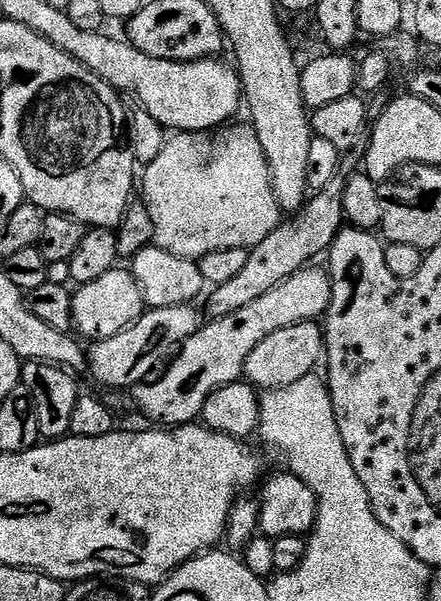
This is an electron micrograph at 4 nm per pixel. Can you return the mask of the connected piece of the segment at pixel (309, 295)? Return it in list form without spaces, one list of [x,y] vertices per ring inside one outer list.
[[[308,267],[289,275],[289,279],[285,279],[285,283],[281,283],[277,287],[273,287],[273,291],[261,295],[261,299],[241,307],[241,311],[233,311],[233,315],[208,320],[208,325],[207,322],[200,324],[198,331],[179,348],[173,360],[158,376],[144,381],[142,385],[135,386],[133,390],[135,405],[151,420],[148,422],[158,423],[163,427],[192,424],[202,414],[205,399],[209,399],[209,395],[213,395],[213,391],[243,377],[245,363],[249,359],[249,355],[256,349],[257,343],[261,343],[261,339],[273,335],[273,331],[281,331],[281,327],[293,327],[302,321],[322,318],[326,314],[327,308],[331,306],[331,279],[326,268],[315,268]]]

